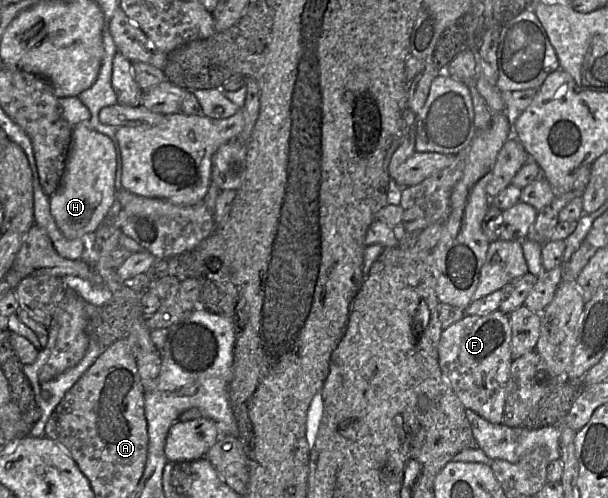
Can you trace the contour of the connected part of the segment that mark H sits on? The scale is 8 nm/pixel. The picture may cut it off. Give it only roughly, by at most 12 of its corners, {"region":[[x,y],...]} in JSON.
{"region":[[73,127],[50,211],[67,239],[90,238],[116,200],[111,139]]}

